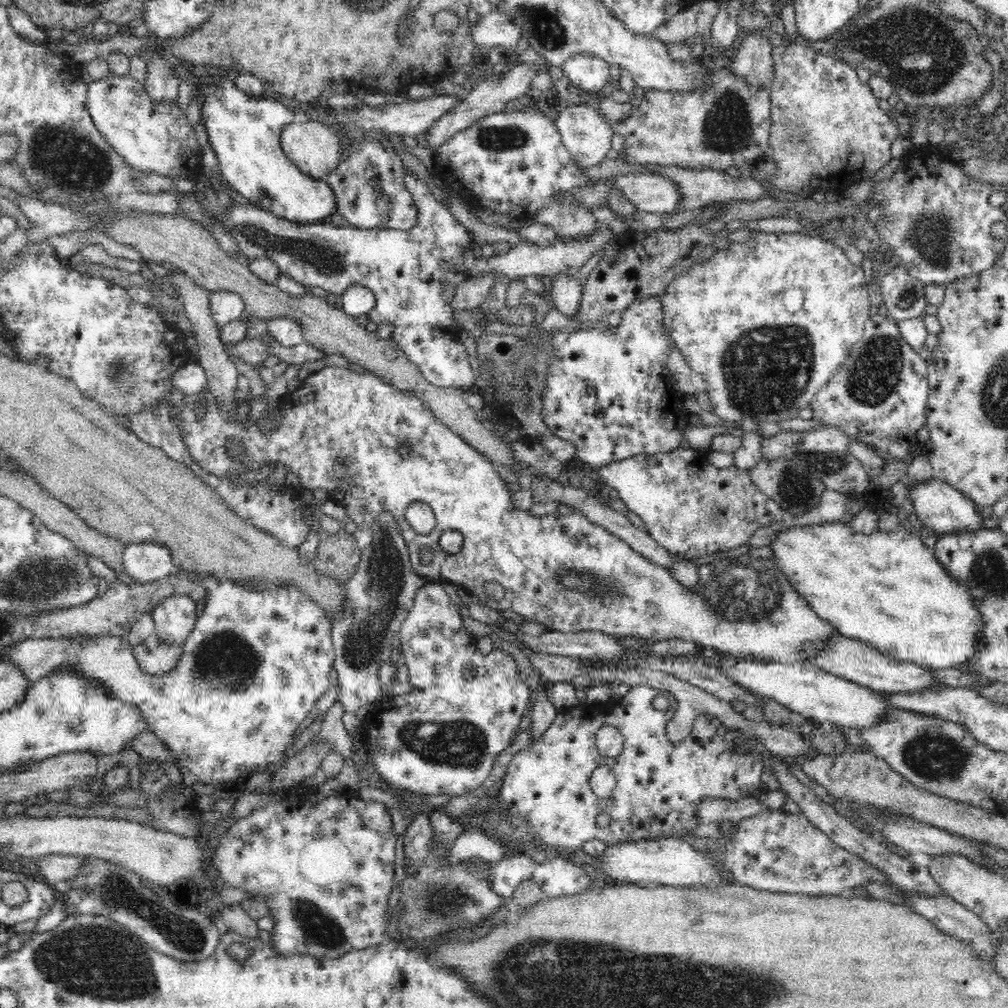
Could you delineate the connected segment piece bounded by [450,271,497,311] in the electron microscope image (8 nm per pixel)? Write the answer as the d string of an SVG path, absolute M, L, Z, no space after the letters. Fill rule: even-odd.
M482 272L470 277L456 287L450 309L454 311L471 310L480 307L494 284L496 273Z

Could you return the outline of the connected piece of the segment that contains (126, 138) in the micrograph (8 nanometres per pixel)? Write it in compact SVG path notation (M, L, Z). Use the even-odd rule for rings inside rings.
M110 73L110 76L101 78L88 84L88 111L92 115L94 125L98 127L98 131L102 133L102 137L122 155L124 161L136 171L152 172L161 175L164 178L182 178L188 179L190 172L201 172L202 164L202 146L198 144L196 132L190 127L190 122L186 117L186 113L178 105L177 101L168 103L168 101L160 101L154 103L152 97L148 95L144 83L128 75L116 75ZM196 158L196 163L188 166L188 160Z

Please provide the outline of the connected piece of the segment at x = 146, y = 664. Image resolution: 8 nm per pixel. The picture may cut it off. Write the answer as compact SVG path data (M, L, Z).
M154 633L140 643L140 646L133 648L133 654L144 673L162 676L172 672L180 664L183 648L164 640L161 642Z

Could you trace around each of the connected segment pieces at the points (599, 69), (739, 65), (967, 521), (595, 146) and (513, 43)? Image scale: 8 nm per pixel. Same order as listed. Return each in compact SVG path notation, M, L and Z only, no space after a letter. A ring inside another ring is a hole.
M588 53L568 58L561 69L574 86L586 93L607 92L611 84L610 63Z
M758 31L742 33L742 42L731 60L731 71L757 88L770 88L775 77L773 47Z
M928 478L926 482L915 484L908 491L910 501L914 503L914 512L923 522L926 532L935 532L944 535L954 532L972 531L984 529L984 521L980 510L974 505L974 501L956 490L950 484L939 478Z
M587 104L566 107L560 112L556 126L561 141L580 169L599 166L607 157L614 132L597 114L597 109Z
M493 10L488 16L480 16L477 23L470 27L470 33L472 33L472 41L474 41L477 51L488 51L492 46L498 45L506 46L517 52L520 50L523 52L528 48L528 39L522 37L522 29L516 23L512 23L510 15L500 11Z

